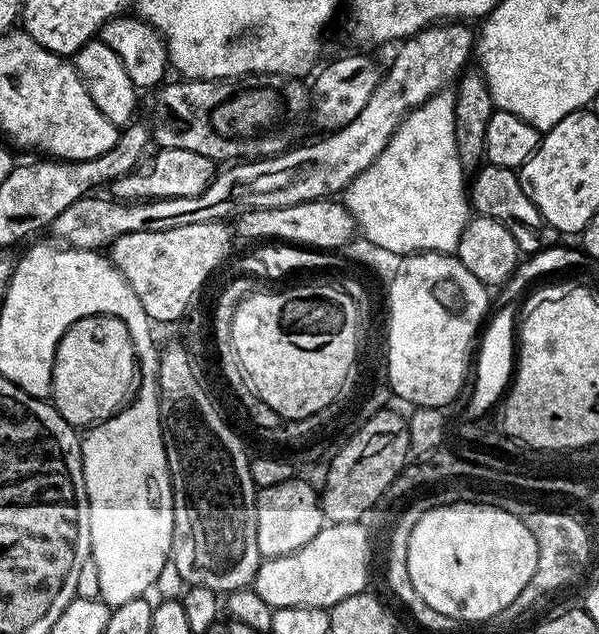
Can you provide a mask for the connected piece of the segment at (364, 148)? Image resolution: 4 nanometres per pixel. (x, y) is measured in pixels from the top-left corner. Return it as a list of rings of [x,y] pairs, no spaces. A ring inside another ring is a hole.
[[[440,22],[408,36],[398,45],[399,53],[392,58],[391,69],[388,72],[386,69],[373,94],[369,94],[369,102],[365,102],[361,114],[357,114],[357,118],[353,118],[349,126],[334,129],[330,134],[324,135],[327,136],[324,140],[319,140],[316,144],[300,143],[288,151],[280,152],[278,156],[232,163],[224,167],[227,168],[224,172],[223,169],[216,171],[215,177],[204,192],[189,198],[157,198],[124,202],[114,198],[102,200],[99,194],[88,194],[73,202],[73,206],[61,210],[61,214],[57,214],[57,218],[51,224],[50,231],[56,232],[60,236],[58,239],[64,245],[93,252],[106,249],[114,240],[121,238],[121,234],[177,230],[177,226],[223,222],[228,219],[226,216],[235,218],[239,213],[249,210],[281,210],[281,206],[297,206],[301,202],[334,197],[342,193],[351,185],[353,178],[357,178],[357,174],[364,172],[377,159],[381,150],[385,150],[387,143],[395,137],[399,124],[414,108],[428,104],[437,93],[450,89],[458,81],[461,73],[468,67],[467,59],[470,56],[472,59],[477,48],[477,36],[474,31],[471,33],[471,28],[472,25],[467,22]]]

